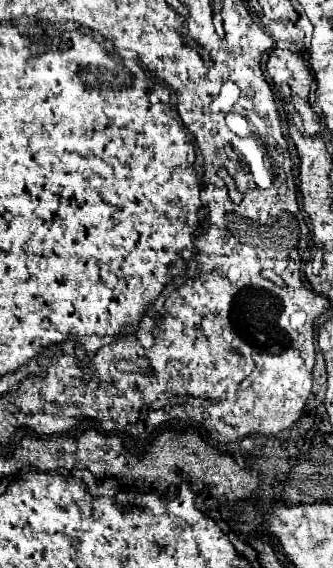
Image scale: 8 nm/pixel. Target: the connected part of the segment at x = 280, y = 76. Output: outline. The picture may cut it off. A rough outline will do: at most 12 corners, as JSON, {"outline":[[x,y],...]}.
{"outline":[[275,47],[266,72],[274,87],[288,82],[288,69],[307,67],[301,54]]}

